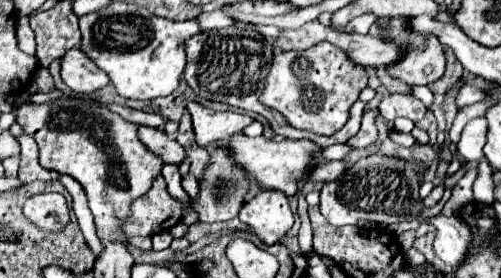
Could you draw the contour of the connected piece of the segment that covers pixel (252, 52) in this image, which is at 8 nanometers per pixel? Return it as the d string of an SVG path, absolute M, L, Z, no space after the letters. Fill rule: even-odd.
M238 27L210 29L210 31L204 31L204 33L198 33L198 35L190 37L184 43L184 49L186 49L186 55L188 55L184 79L194 89L196 95L200 95L204 99L210 99L210 101L222 101L222 103L228 103L232 107L240 107L244 111L260 113L264 119L268 119L268 123L272 125L276 135L282 135L282 137L288 137L288 139L310 139L310 141L318 143L320 147L328 147L328 145L334 145L334 143L346 143L360 129L362 115L366 108L366 103L360 100L352 105L348 123L338 133L334 133L332 137L318 137L314 133L294 129L286 123L282 113L262 105L260 99L258 99L258 91L262 91L264 73L270 71L270 63L272 63L274 55L272 55L272 45L254 29L238 29Z

